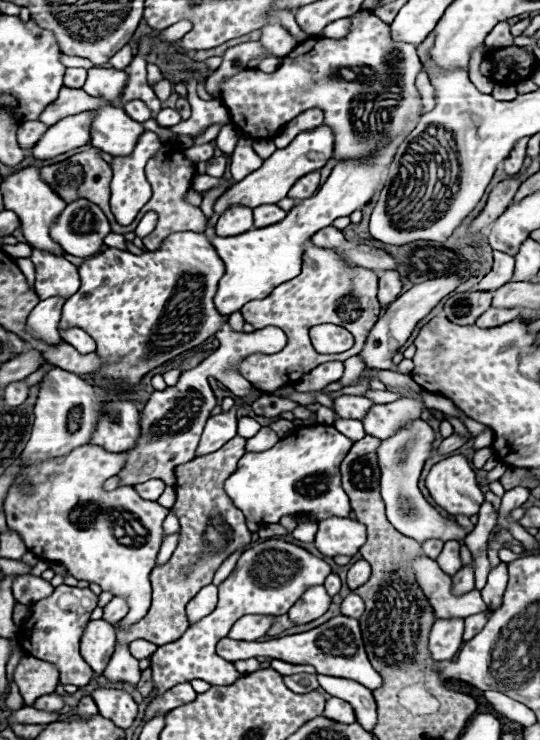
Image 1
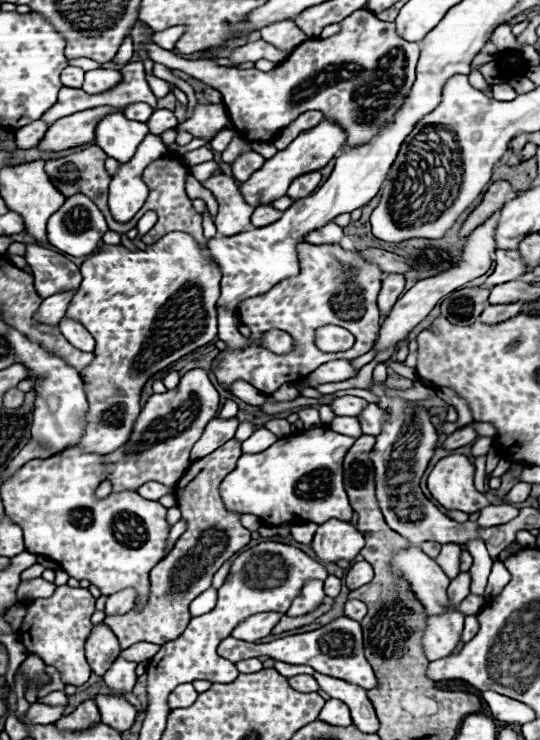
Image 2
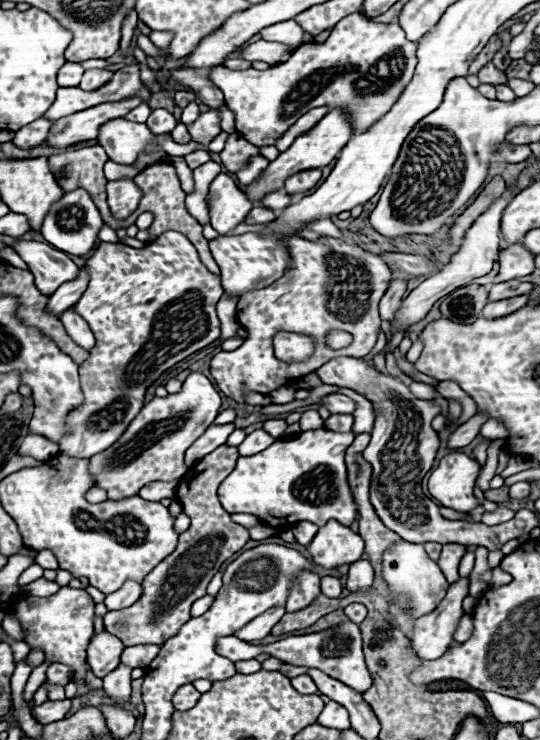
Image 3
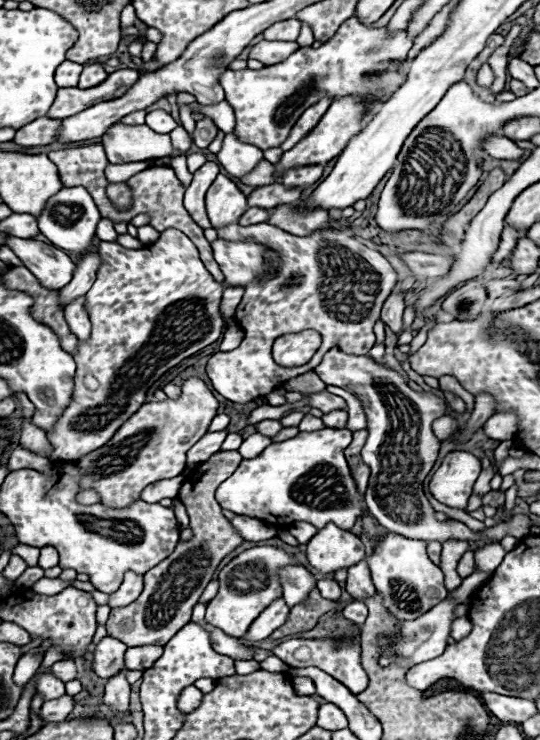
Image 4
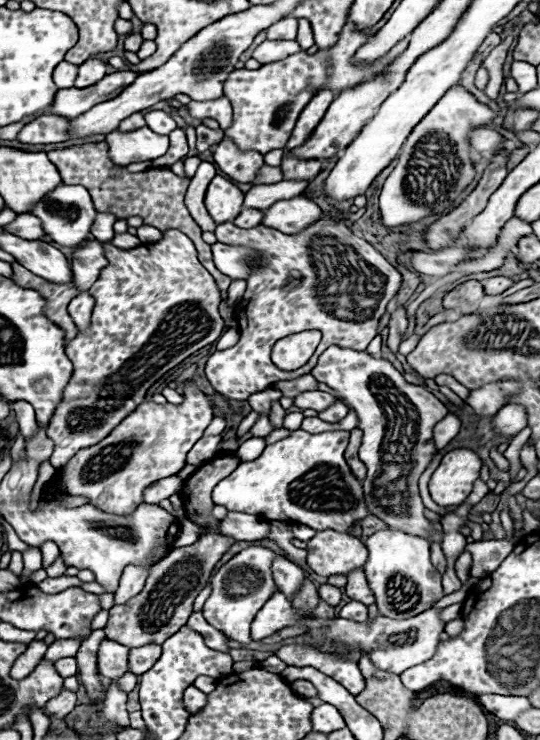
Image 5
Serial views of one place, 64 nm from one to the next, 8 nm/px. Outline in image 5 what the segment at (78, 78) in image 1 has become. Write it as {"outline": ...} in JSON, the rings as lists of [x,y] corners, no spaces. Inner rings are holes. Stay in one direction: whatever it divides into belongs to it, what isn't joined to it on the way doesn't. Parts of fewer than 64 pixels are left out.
{"outline":[[[62,62],[54,70],[54,84],[58,88],[72,88],[74,80],[76,80],[76,74],[78,74],[78,66],[76,64]]]}

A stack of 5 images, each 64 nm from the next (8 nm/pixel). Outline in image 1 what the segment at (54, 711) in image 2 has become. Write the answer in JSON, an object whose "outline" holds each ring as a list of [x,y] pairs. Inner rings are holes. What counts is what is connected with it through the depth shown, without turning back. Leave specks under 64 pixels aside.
{"outline":[[[24,706],[18,712],[14,712],[8,720],[14,720],[18,724],[50,724],[58,720],[58,712],[46,712],[46,710],[38,710],[34,706]]]}

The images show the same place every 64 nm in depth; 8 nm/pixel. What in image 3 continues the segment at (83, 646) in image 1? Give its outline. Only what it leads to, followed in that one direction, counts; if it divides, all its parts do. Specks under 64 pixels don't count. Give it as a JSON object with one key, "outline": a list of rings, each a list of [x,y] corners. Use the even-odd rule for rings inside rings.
{"outline":[[[108,632],[96,634],[88,646],[90,670],[98,678],[104,678],[106,674],[110,674],[110,670],[114,670],[114,666],[120,666],[120,656],[122,656],[124,648],[126,646],[116,636],[112,636]]]}

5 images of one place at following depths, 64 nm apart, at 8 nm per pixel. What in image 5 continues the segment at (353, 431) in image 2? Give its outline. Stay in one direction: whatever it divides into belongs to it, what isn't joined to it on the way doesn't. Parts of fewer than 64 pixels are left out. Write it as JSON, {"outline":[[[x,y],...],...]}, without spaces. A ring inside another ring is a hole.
{"outline":[[[338,400],[338,402],[334,402],[334,406],[328,406],[326,410],[318,412],[318,418],[322,418],[324,422],[338,422],[338,420],[342,420],[346,414],[348,414],[348,408]]]}

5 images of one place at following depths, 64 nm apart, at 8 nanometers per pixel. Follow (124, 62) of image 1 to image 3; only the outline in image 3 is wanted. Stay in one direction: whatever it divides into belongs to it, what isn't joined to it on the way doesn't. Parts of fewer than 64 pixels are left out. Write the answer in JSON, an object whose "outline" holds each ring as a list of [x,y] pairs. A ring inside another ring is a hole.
{"outline":[[[130,10],[130,14],[126,14],[124,26],[122,26],[122,42],[120,42],[120,50],[122,50],[122,52],[126,52],[126,50],[130,48],[130,40],[132,40],[136,22],[138,22],[138,16],[136,16],[134,10]]]}

